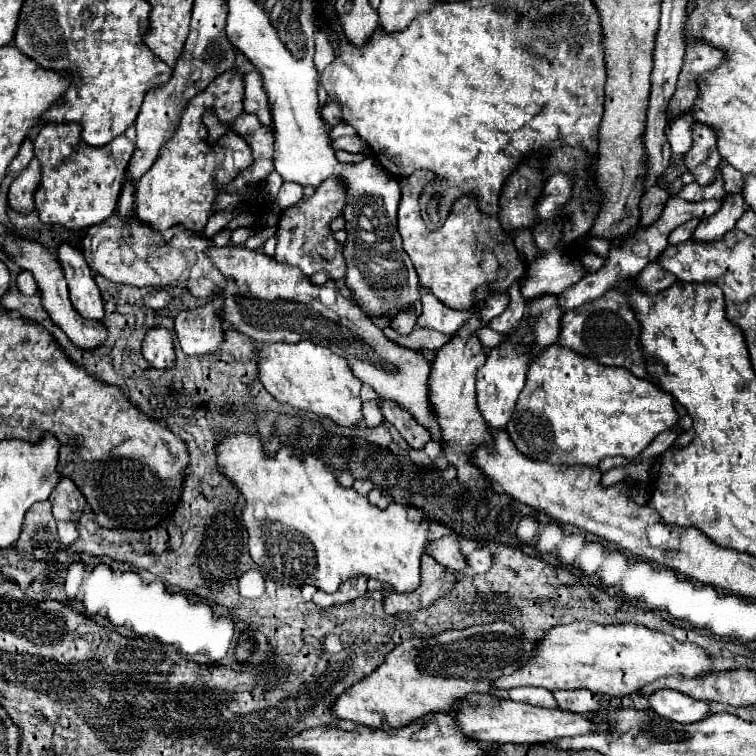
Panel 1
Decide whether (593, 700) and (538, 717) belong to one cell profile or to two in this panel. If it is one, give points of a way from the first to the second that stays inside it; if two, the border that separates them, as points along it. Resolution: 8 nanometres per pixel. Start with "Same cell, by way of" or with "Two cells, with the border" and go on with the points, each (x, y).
Two cells, with the border (558, 707), (562, 710), (577, 712), (578, 714), (589, 715)

